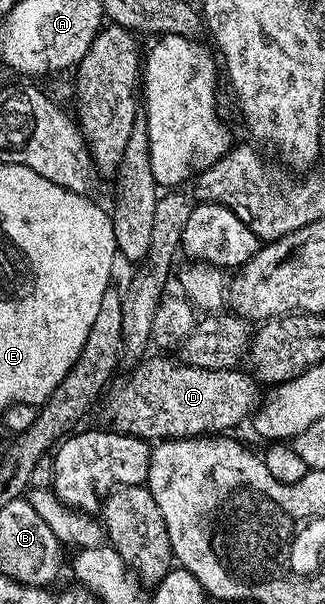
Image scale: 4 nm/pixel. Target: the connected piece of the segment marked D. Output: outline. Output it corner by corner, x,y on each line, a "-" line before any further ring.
148,356
129,371
128,378
117,377
110,382
102,400
104,414
110,420
109,425
117,433
130,434
137,439
148,438
150,442
228,432
231,431
228,429
238,425
243,419
245,421
255,411
260,398
259,383
251,373
242,371
238,368
199,369
197,366
188,366
175,359
172,361
158,356
154,358

